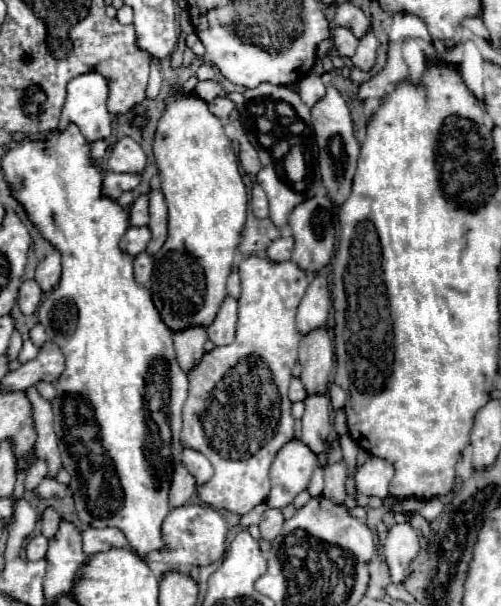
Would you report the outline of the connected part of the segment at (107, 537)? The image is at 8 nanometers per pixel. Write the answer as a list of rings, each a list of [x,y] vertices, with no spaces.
[[[88,526],[82,532],[84,538],[84,554],[96,554],[102,550],[110,550],[110,548],[124,548],[128,544],[126,536],[122,530],[118,528],[92,528]]]

